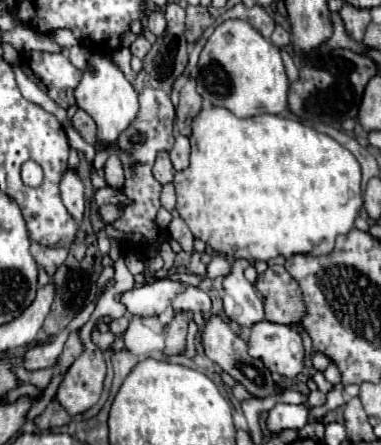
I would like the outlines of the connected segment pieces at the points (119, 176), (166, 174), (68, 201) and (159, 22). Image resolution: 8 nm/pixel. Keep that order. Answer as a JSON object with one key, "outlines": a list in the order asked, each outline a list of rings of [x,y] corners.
{"outlines":[[[[115,153],[105,163],[105,179],[107,179],[109,187],[113,187],[113,189],[121,189],[125,185],[123,165],[121,165],[121,161],[119,161],[119,157]]],[[[161,151],[161,155],[157,155],[157,161],[153,165],[153,177],[165,185],[165,183],[171,183],[173,181],[173,175],[175,175],[175,169],[171,165],[171,159],[169,159],[169,153],[167,151]]],[[[67,169],[61,175],[59,187],[61,187],[61,199],[63,199],[65,207],[67,207],[67,211],[77,221],[81,221],[83,209],[85,209],[85,199],[83,199],[83,183],[79,179],[79,173],[75,169]]],[[[153,11],[151,15],[149,15],[149,23],[147,23],[147,29],[153,33],[153,35],[163,35],[163,31],[165,31],[165,27],[167,27],[167,21],[165,21],[165,17],[163,17],[163,13],[161,11]]]]}

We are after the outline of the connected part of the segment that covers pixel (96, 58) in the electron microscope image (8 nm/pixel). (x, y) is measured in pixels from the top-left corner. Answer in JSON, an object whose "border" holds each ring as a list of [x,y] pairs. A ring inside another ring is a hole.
{"border":[[[93,55],[91,57],[91,67],[89,71],[83,73],[81,83],[75,89],[75,99],[79,109],[87,111],[93,121],[97,123],[97,139],[103,145],[115,145],[119,135],[129,127],[129,123],[135,119],[139,111],[137,103],[137,93],[133,85],[125,79],[121,69],[105,55]]]}

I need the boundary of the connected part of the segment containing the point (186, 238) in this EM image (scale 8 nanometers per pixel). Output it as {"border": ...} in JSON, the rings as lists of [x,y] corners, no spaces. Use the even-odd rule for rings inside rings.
{"border":[[[173,219],[173,221],[169,223],[167,231],[169,231],[171,239],[175,239],[175,241],[183,247],[185,253],[193,251],[193,233],[189,231],[189,227],[185,225],[183,219]]]}

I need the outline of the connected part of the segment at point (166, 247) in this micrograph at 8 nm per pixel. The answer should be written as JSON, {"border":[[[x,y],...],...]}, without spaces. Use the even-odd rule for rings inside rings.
{"border":[[[163,242],[160,244],[158,248],[158,253],[162,257],[164,261],[164,266],[168,271],[174,264],[176,254],[172,250],[170,244],[168,242]]]}

